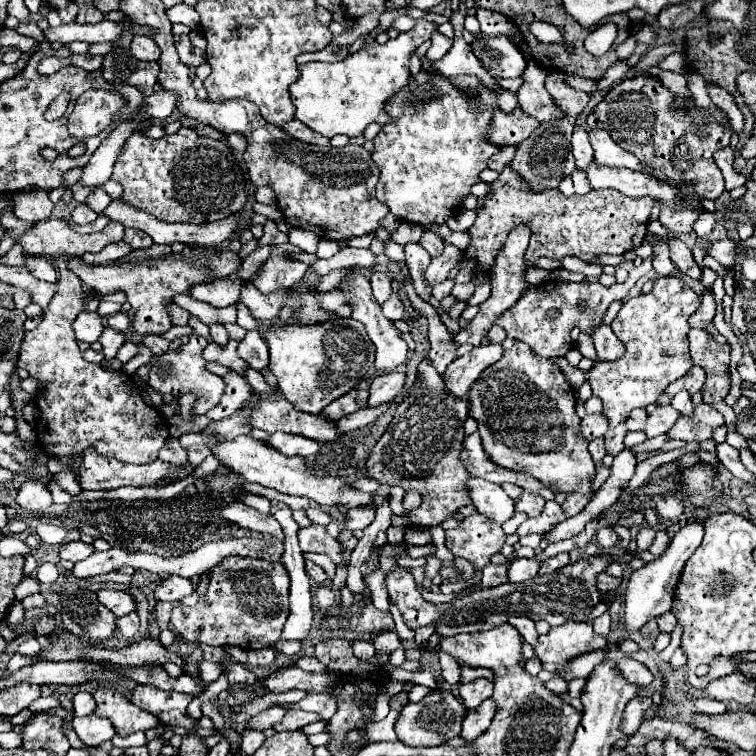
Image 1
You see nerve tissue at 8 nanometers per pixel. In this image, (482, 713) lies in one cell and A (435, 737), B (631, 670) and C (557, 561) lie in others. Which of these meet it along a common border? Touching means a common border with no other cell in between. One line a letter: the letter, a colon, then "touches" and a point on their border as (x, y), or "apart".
A: touches (461, 723)
B: apart
C: apart

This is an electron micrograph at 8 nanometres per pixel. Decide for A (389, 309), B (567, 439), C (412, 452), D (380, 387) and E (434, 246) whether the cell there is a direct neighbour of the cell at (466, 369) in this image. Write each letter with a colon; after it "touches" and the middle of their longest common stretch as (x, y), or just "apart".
A: apart
B: touches (481, 373)
C: touches (450, 391)
D: apart
E: apart

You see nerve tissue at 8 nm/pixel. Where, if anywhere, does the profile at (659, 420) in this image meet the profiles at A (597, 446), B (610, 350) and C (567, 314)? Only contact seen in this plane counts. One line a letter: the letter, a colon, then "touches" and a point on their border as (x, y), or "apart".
A: apart
B: apart
C: apart

